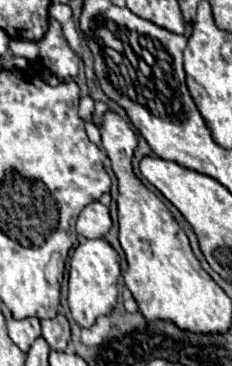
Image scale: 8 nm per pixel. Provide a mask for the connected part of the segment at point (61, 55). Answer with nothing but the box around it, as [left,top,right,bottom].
[38,17,78,79]

